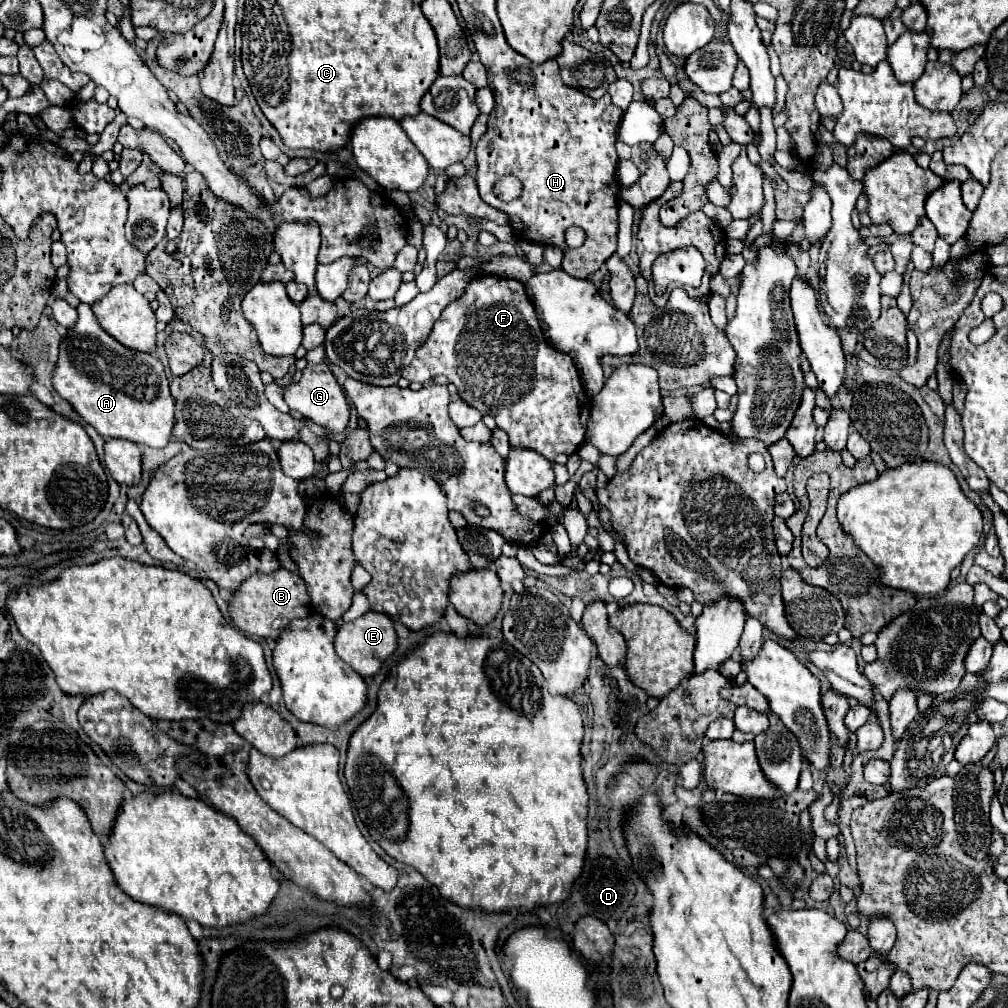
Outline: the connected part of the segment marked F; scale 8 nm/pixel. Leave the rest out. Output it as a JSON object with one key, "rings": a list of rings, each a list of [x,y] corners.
{"rings":[[[478,275],[468,283],[464,295],[442,311],[428,341],[418,347],[410,367],[402,371],[402,377],[418,383],[426,383],[434,375],[448,377],[468,405],[476,403],[476,409],[482,415],[492,415],[496,425],[508,433],[512,449],[532,449],[554,463],[556,455],[572,455],[584,443],[590,397],[584,393],[572,357],[552,349],[544,339],[534,305],[526,295],[524,285],[516,279]]]}

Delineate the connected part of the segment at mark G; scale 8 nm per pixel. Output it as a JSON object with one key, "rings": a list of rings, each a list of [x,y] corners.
{"rings":[[[326,363],[320,365],[306,365],[306,369],[302,371],[302,379],[298,383],[292,383],[286,387],[284,399],[288,403],[290,409],[302,413],[304,417],[312,419],[314,423],[322,425],[324,429],[328,429],[330,433],[342,433],[348,427],[350,421],[350,403],[346,399],[344,389],[338,385],[338,381],[334,379],[334,375],[330,373]]]}

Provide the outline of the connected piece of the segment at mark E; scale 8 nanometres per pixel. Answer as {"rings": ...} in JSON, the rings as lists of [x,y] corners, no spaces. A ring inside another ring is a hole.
{"rings":[[[368,611],[362,617],[344,623],[336,635],[336,653],[346,665],[350,665],[362,677],[376,675],[382,669],[382,663],[396,651],[396,647],[398,647],[398,637],[394,631],[394,623],[384,613]]]}

